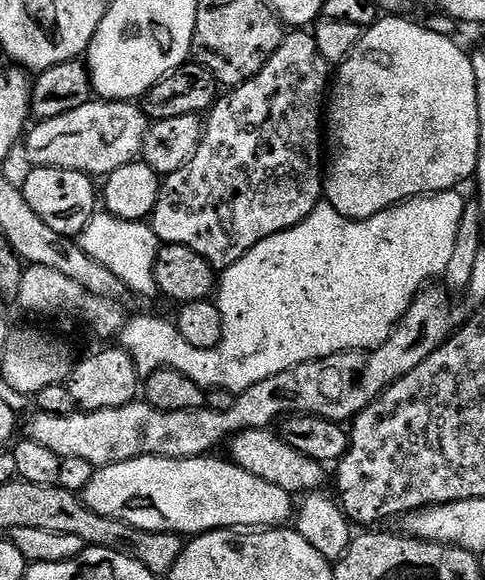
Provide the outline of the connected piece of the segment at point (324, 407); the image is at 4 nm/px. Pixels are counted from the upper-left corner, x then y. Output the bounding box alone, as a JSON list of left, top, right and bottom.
[26,286,465,469]

